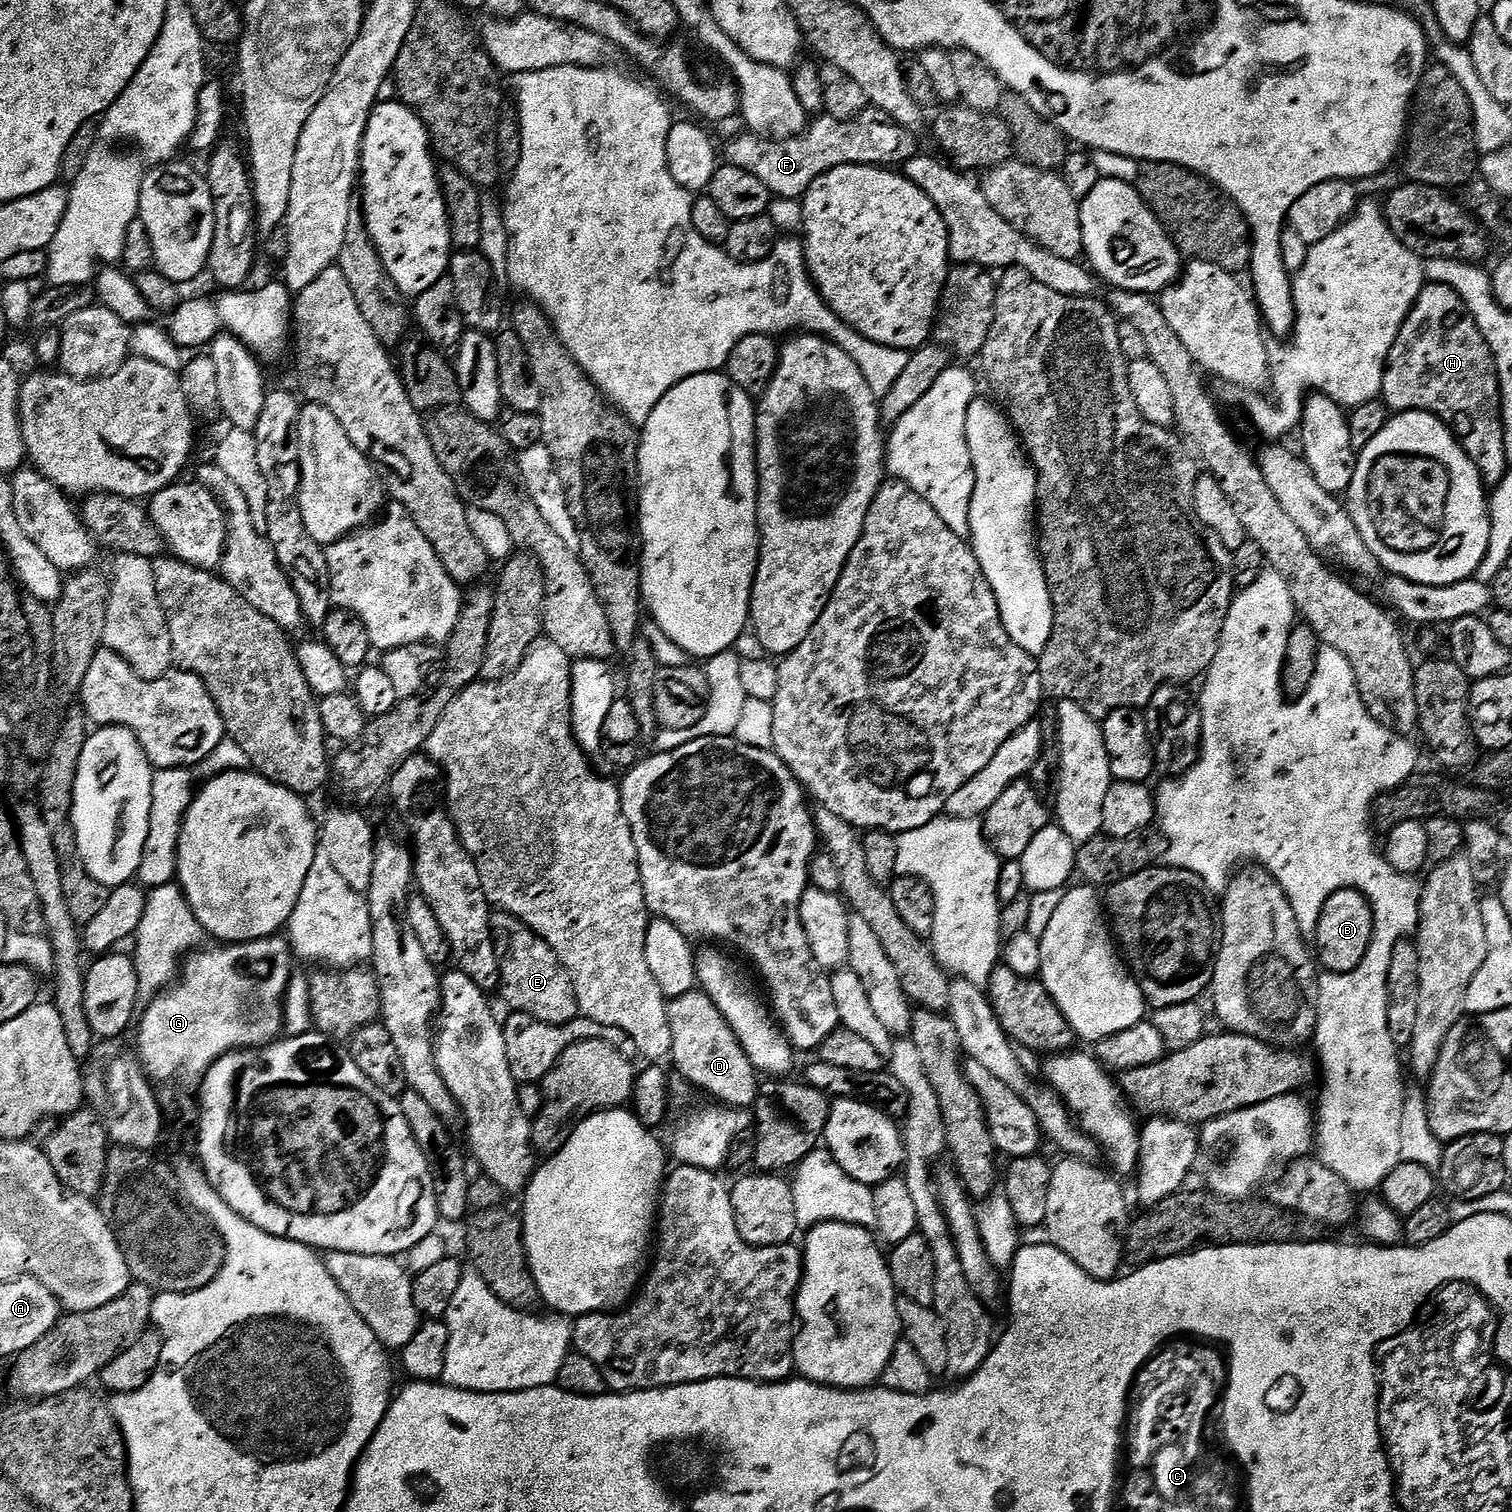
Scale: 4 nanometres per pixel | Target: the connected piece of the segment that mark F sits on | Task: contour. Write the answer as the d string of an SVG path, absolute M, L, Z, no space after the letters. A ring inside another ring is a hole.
M871 106L853 120L836 120L833 116L821 115L813 119L799 136L789 136L787 140L743 135L734 137L722 148L723 159L742 170L750 170L754 178L762 178L773 197L782 200L800 200L815 180L838 166L903 166L918 154L917 133L894 122L890 114Z

